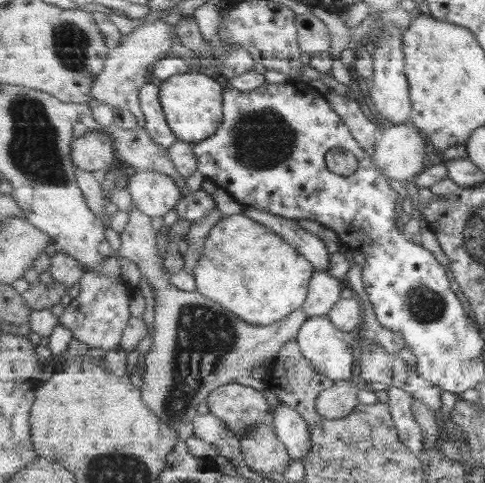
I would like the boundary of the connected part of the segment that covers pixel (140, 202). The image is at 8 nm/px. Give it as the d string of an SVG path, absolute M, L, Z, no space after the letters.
M136 170L129 179L128 192L134 206L151 217L165 216L183 198L177 181L155 170Z

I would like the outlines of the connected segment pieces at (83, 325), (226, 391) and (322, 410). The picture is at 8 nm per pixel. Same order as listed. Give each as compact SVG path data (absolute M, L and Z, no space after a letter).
M84 270L79 285L78 296L65 308L60 320L73 332L74 338L90 348L101 348L104 351L120 349L125 329L132 318L127 301L132 289L123 280L117 282L115 278L93 270Z
M229 383L211 392L206 402L209 412L227 423L233 433L241 438L253 425L268 421L265 397L264 391L243 384Z
M336 381L318 396L317 412L329 420L349 416L360 405L357 394L359 388L352 381Z

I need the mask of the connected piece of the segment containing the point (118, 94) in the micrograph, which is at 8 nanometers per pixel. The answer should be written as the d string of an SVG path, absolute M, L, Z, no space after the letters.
M159 19L146 22L124 36L121 46L110 49L104 71L96 77L90 88L90 98L93 102L107 104L113 108L128 109L135 114L138 127L147 127L146 117L140 104L140 91L149 80L149 68L157 61L172 59L172 36L177 36L177 26L167 24Z

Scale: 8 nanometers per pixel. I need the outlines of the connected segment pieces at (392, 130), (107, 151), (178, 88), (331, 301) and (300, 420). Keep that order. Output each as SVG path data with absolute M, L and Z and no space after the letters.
M385 124L372 158L389 180L412 183L424 170L422 159L427 158L431 144L428 134L417 126Z
M89 130L75 139L71 146L73 162L81 170L101 175L105 170L114 168L113 160L117 158L114 143L102 130Z
M195 71L181 73L163 81L160 86L160 100L169 127L178 140L189 144L201 143L213 136L223 123L223 86L217 77L205 76Z
M316 270L309 284L309 294L303 306L308 317L327 316L342 299L341 282L325 270Z
M279 401L272 418L277 436L287 446L289 456L304 460L311 450L312 442L310 428L301 413Z

